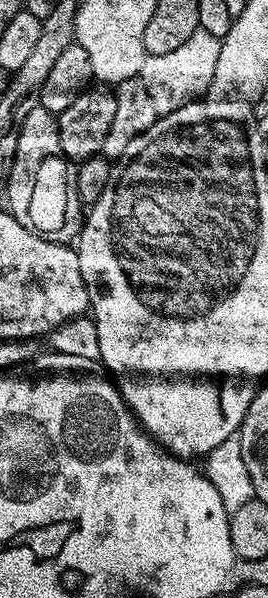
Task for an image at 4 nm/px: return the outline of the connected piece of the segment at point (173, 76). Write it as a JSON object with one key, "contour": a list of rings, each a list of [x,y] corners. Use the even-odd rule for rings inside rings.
{"contour":[[[200,28],[193,31],[193,35],[189,35],[189,39],[181,43],[181,47],[169,51],[169,55],[144,56],[139,76],[145,83],[145,91],[149,91],[149,99],[159,117],[169,115],[183,105],[188,105],[190,101],[202,98],[217,71],[217,55],[221,55],[220,38]]]}

